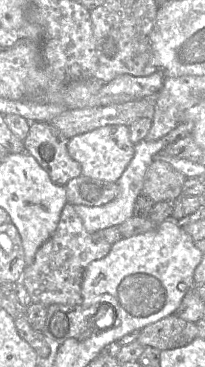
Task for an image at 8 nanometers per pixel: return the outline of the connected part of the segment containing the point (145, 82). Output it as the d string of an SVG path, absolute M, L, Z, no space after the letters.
M161 71L144 77L123 74L104 83L100 92L101 96L131 96L140 99L156 96L161 91L164 80L165 76Z

